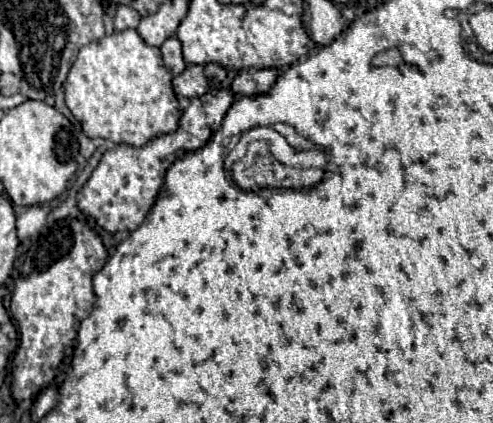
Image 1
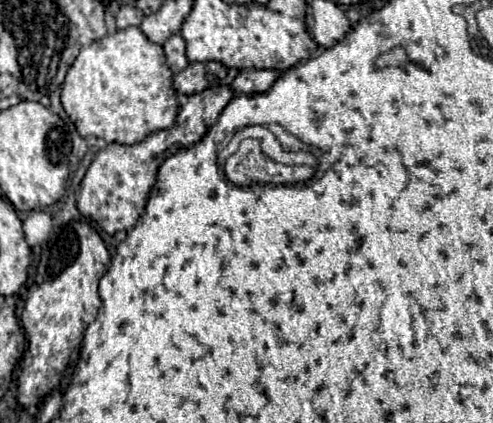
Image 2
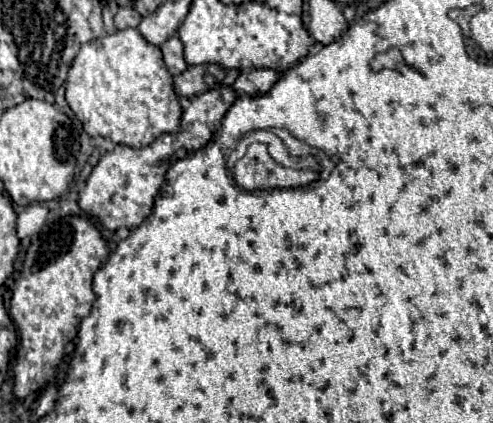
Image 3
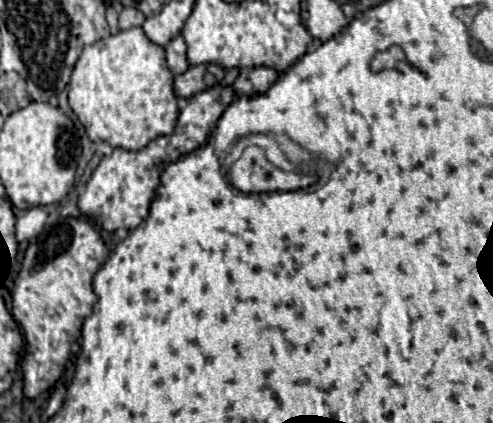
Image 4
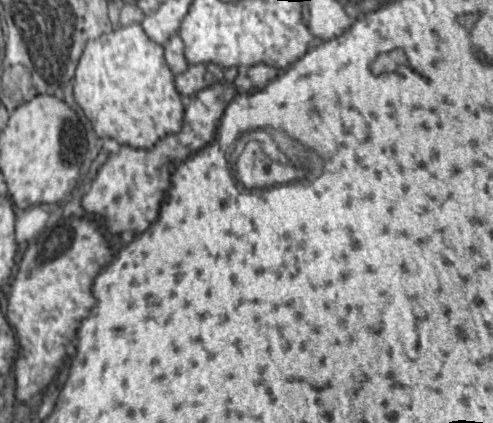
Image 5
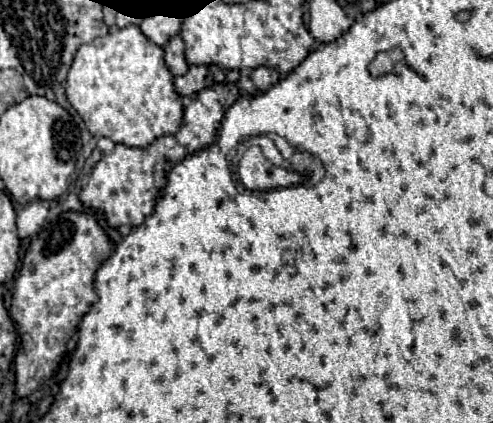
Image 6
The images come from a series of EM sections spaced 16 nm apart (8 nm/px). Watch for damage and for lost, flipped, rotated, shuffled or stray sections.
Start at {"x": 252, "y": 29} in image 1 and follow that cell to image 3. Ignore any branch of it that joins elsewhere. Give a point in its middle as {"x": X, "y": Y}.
{"x": 256, "y": 35}

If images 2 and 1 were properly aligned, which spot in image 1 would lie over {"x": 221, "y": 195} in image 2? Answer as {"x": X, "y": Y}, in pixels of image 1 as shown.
{"x": 230, "y": 200}

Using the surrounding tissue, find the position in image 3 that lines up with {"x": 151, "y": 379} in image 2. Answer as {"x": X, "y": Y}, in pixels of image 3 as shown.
{"x": 149, "y": 381}

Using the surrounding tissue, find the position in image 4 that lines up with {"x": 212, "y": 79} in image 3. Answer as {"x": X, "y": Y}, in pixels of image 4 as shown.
{"x": 211, "y": 79}

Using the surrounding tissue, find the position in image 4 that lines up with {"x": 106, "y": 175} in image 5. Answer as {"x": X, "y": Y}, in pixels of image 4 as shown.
{"x": 100, "y": 176}

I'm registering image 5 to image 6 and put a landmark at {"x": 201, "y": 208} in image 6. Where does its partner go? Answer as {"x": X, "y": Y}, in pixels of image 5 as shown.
{"x": 205, "y": 211}

